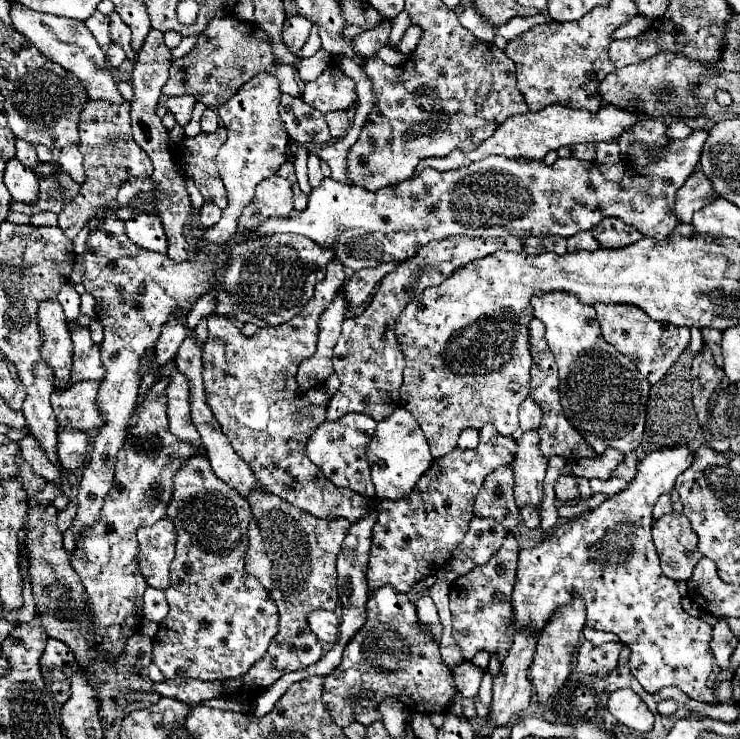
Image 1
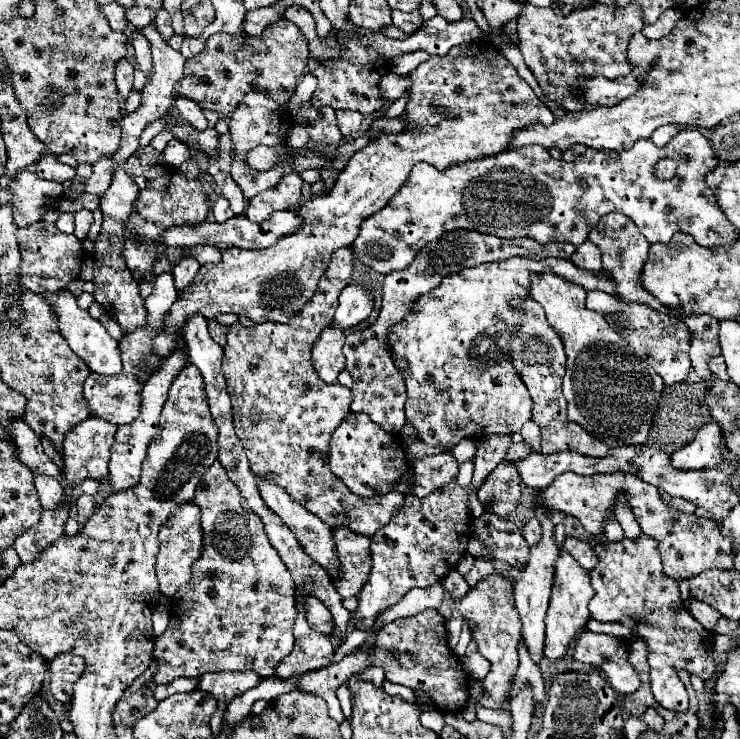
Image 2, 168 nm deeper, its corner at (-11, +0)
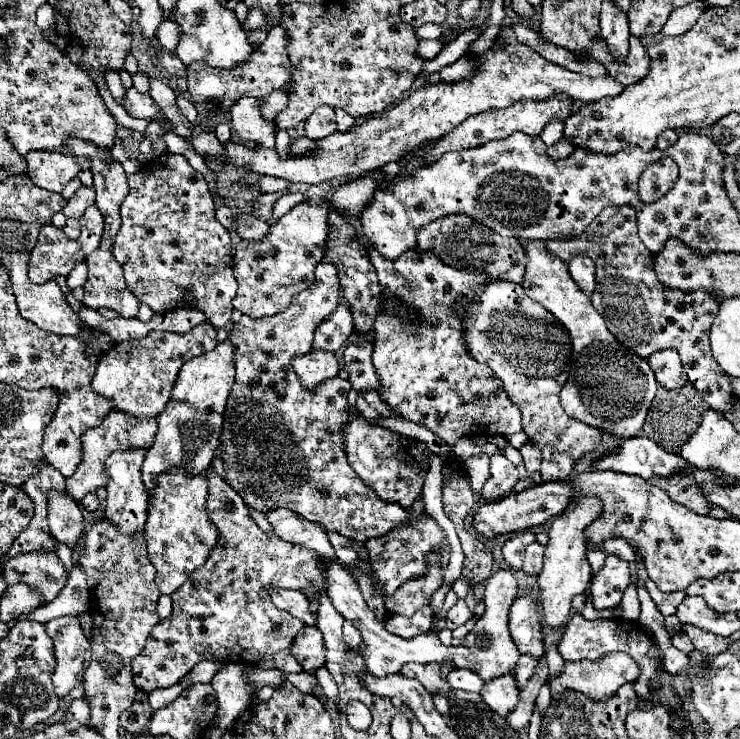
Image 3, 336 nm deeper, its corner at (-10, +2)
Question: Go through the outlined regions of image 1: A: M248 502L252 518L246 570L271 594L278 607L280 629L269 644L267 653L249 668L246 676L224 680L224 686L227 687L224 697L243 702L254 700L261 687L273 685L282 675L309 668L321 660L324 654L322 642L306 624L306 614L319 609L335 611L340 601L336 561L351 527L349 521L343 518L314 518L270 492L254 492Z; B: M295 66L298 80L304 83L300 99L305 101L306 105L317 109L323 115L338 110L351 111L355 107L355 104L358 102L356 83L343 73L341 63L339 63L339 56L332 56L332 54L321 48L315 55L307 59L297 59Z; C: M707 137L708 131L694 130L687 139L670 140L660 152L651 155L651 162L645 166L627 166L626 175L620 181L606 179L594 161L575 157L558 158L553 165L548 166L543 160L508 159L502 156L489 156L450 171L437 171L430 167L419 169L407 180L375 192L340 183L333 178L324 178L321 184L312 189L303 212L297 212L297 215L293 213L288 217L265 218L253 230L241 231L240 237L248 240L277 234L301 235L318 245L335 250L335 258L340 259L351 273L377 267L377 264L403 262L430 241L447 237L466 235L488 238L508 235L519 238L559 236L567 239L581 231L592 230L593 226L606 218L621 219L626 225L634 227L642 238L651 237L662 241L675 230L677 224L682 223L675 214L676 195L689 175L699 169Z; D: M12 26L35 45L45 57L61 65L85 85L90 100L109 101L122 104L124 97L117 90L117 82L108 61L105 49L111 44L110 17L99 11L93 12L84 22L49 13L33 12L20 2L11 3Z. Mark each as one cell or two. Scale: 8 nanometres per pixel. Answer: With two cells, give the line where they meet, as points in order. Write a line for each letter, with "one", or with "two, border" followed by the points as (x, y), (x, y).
A: one
B: two, border (332, 56), (318, 75), (304, 84)
C: one
D: two, border (84, 22), (96, 42), (104, 49)

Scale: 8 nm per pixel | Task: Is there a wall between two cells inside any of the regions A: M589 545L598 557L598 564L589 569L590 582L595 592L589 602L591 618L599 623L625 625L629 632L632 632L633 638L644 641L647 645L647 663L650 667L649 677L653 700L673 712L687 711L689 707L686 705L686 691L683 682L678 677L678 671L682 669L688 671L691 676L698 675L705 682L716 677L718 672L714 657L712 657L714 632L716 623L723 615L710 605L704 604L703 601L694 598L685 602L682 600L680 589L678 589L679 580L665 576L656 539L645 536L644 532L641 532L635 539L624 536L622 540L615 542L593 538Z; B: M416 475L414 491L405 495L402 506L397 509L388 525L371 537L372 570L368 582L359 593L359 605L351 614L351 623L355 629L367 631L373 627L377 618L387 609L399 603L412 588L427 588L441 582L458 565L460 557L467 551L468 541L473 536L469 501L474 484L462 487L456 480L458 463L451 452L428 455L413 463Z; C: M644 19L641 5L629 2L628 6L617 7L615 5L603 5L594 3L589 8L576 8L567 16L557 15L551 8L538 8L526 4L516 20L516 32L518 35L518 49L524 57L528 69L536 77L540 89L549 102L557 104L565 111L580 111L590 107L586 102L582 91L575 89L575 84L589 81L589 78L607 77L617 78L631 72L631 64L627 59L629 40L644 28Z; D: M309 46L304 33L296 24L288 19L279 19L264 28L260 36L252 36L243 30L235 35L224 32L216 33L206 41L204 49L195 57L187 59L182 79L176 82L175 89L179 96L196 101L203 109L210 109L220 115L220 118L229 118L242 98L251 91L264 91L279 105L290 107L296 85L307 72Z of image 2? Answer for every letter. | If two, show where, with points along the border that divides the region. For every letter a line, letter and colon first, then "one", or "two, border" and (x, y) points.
A: two, border (685, 602), (684, 605), (688, 611), (708, 631), (713, 633)
B: two, border (455, 478), (448, 483), (436, 487), (422, 497), (412, 493)
C: one
D: one

